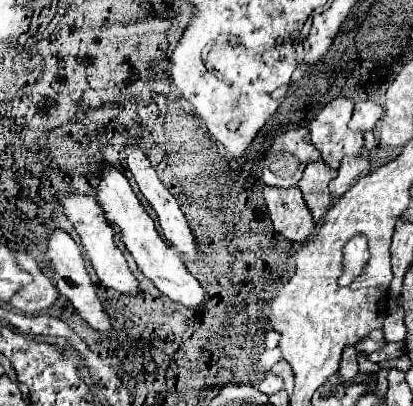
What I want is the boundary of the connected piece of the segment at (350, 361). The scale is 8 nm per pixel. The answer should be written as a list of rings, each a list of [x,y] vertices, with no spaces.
[[[347,345],[343,349],[343,359],[341,359],[339,373],[345,381],[353,381],[353,377],[357,375],[357,349],[355,349],[355,345]]]

